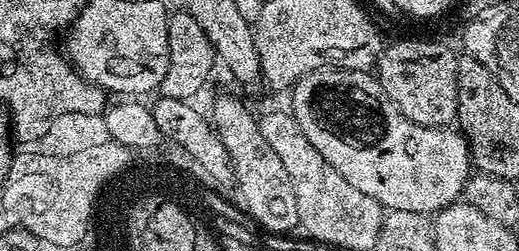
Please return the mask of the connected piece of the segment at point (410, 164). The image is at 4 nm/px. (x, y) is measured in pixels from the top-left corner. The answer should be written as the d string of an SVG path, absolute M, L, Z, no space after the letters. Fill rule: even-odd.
M315 70L296 82L291 94L290 113L305 132L305 140L325 156L325 160L353 188L373 196L387 210L404 210L434 216L460 201L468 178L473 173L467 139L455 128L422 126L409 120L387 99L383 85L374 73L365 70Z

